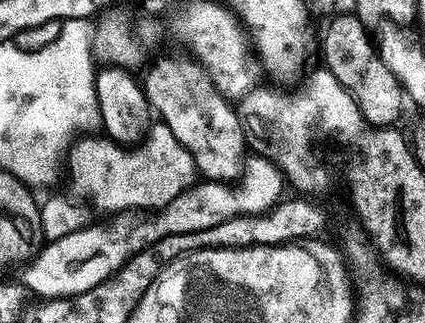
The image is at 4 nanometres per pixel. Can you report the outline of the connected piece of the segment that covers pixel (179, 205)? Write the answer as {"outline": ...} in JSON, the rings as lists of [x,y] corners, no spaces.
{"outline":[[[247,156],[242,175],[233,188],[224,183],[203,180],[185,189],[163,209],[123,211],[115,214],[108,223],[92,223],[70,235],[47,242],[23,268],[22,283],[33,296],[40,295],[39,298],[43,300],[58,300],[83,294],[106,281],[140,250],[168,235],[208,230],[209,227],[233,217],[266,215],[283,196],[282,185],[284,189],[282,172],[269,157]]]}

